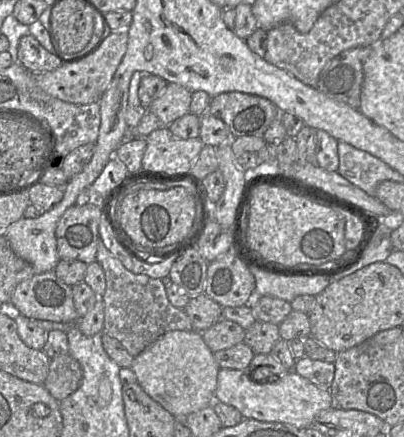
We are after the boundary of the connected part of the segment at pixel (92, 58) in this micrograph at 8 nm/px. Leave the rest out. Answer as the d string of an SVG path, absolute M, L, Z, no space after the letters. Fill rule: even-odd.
M112 30L102 41L96 43L92 52L84 59L61 64L54 70L31 72L33 80L47 94L73 104L91 104L100 101L127 50L127 30Z

